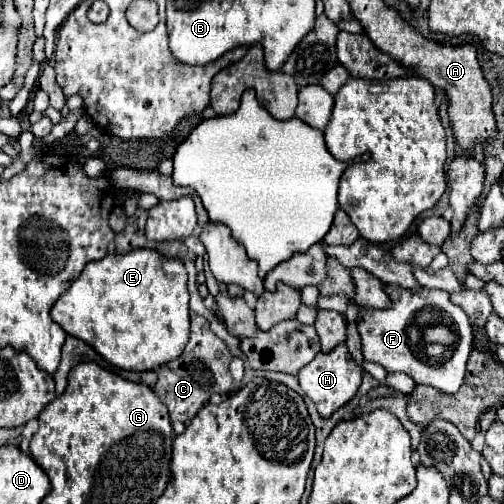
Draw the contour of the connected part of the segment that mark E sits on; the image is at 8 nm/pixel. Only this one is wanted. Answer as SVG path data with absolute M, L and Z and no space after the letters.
M138 248L130 254L108 254L98 262L84 266L82 274L52 306L52 320L74 338L90 344L106 362L122 370L158 370L162 364L178 358L190 334L186 268L176 258L166 258L154 250Z

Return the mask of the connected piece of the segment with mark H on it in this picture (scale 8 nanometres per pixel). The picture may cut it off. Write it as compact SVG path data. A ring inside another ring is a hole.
M338 344L328 354L318 352L316 358L298 372L296 378L302 386L302 390L306 392L306 396L316 404L320 416L330 418L332 412L336 412L340 406L350 402L354 398L354 394L358 392L360 382L362 382L362 368L352 360L348 348L344 344Z

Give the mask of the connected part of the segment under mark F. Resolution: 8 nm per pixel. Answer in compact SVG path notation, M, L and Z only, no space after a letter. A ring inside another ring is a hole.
M384 284L384 290L392 300L390 308L364 308L360 312L362 318L358 318L364 360L384 366L386 372L404 372L414 378L416 384L426 384L440 392L454 394L464 382L466 362L472 350L472 326L466 312L452 304L444 290L408 290L390 284ZM416 334L422 338L418 346Z

